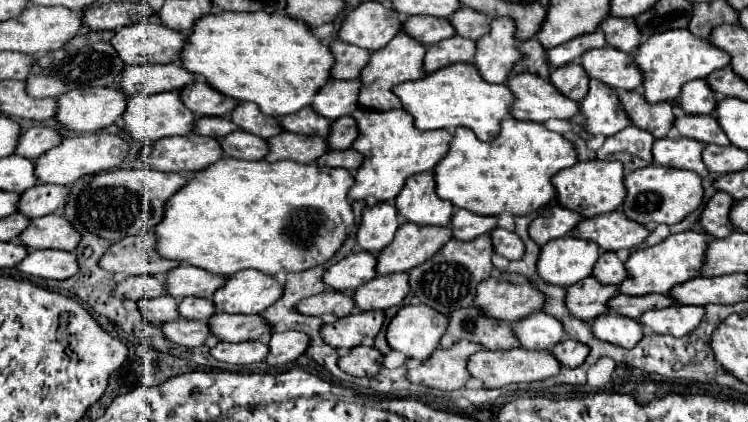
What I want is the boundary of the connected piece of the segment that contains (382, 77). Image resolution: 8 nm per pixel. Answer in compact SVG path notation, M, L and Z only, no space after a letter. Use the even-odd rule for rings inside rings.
M406 32L396 34L380 52L374 52L368 66L362 70L362 90L360 90L360 106L368 110L402 110L400 98L392 92L394 86L406 82L406 80L420 80L426 76L424 70L424 54L426 46L414 40L412 36L406 36Z

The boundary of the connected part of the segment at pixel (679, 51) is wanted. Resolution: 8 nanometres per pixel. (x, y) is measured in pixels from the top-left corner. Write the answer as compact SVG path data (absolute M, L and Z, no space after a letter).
M668 30L654 34L646 42L642 42L634 54L634 60L644 72L644 98L654 104L676 100L686 82L706 78L710 72L728 66L732 56L728 56L728 52L716 48L708 40L694 36L690 30Z

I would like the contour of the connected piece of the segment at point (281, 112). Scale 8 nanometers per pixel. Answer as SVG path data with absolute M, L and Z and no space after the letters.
M285 9L280 14L218 12L212 16L204 16L204 20L196 22L196 28L188 36L188 44L182 52L182 66L192 74L202 76L218 92L236 98L240 102L254 102L268 116L284 118L288 114L300 112L306 106L312 106L314 96L330 80L334 56L330 46L320 38L316 38L306 22L288 16Z

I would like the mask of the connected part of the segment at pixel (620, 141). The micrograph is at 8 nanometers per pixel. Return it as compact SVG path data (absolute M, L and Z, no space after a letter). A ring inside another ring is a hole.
M628 126L616 136L606 138L602 148L596 150L600 160L620 160L624 164L624 172L632 172L638 168L646 168L652 164L652 146L654 136L636 128Z

